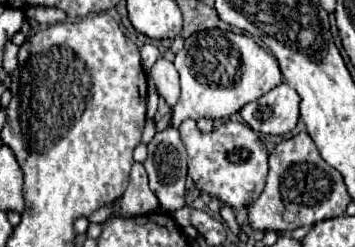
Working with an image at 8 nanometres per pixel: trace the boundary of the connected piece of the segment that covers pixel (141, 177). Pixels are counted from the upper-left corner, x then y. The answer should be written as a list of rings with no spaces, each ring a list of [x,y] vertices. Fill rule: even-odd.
[[[134,162],[130,171],[130,184],[124,196],[114,203],[100,207],[88,216],[90,222],[102,222],[112,216],[138,216],[155,211],[160,204],[157,197],[149,188],[147,172],[142,163]]]

